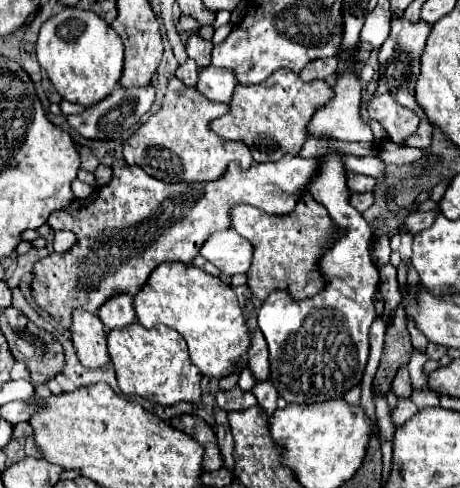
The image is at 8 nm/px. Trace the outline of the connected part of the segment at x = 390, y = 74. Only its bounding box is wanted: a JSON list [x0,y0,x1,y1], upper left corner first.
[378,17,432,147]

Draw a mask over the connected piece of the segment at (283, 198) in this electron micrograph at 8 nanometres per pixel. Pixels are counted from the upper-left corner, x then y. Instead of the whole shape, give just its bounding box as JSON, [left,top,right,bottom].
[32,155,316,327]

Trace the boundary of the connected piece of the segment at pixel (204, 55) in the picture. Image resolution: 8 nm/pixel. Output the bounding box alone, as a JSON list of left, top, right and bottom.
[186,33,214,69]

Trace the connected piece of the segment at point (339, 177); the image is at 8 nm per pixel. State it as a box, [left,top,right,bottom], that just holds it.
[258,153,380,403]

